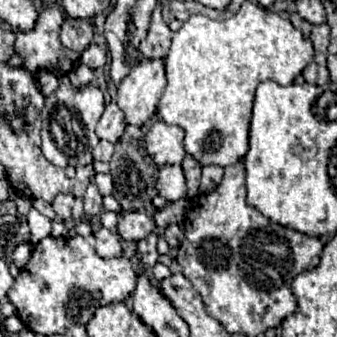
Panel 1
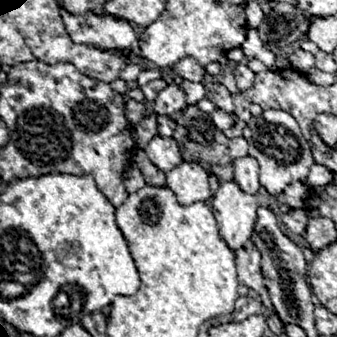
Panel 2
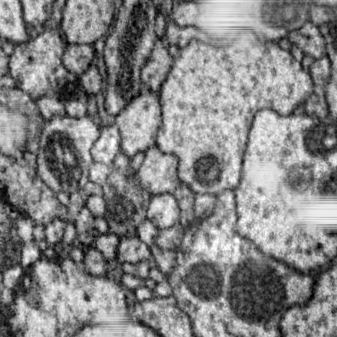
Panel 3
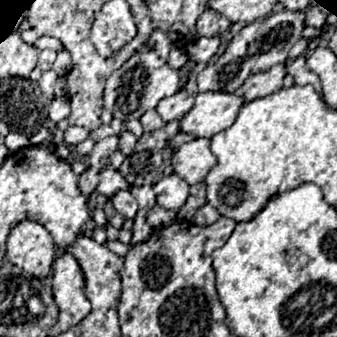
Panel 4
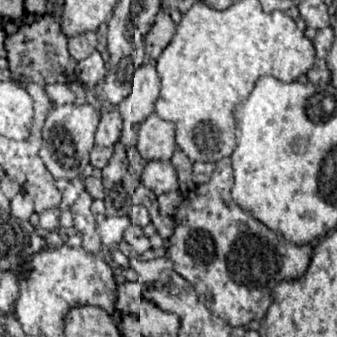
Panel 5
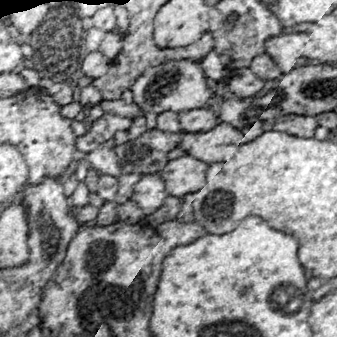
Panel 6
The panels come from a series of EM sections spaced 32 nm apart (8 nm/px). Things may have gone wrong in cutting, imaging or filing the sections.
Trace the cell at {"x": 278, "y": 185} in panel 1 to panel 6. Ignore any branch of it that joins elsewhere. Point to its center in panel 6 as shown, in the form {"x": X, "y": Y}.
{"x": 238, "y": 303}

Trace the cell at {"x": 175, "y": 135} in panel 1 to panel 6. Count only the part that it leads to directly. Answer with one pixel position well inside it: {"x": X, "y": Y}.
{"x": 185, "y": 176}

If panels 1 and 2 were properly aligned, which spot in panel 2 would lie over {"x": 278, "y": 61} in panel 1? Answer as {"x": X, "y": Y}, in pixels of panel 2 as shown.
{"x": 135, "y": 314}

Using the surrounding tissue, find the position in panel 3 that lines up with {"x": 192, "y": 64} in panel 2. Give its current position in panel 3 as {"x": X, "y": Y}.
{"x": 91, "y": 269}

